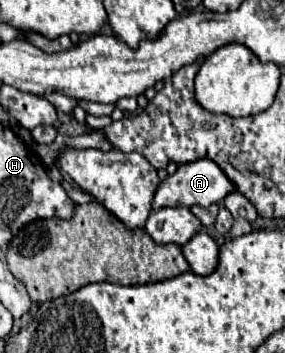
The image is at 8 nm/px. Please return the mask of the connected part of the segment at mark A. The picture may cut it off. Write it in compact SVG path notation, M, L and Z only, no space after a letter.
M203 158L203 160L195 160L195 162L187 162L187 164L177 166L175 174L167 176L159 184L151 206L153 206L153 210L167 208L167 206L187 206L187 208L191 208L195 204L211 206L211 204L223 202L223 198L227 194L231 194L233 190L235 190L235 186L229 182L229 178L225 178L225 174L221 174L221 168L213 160Z

